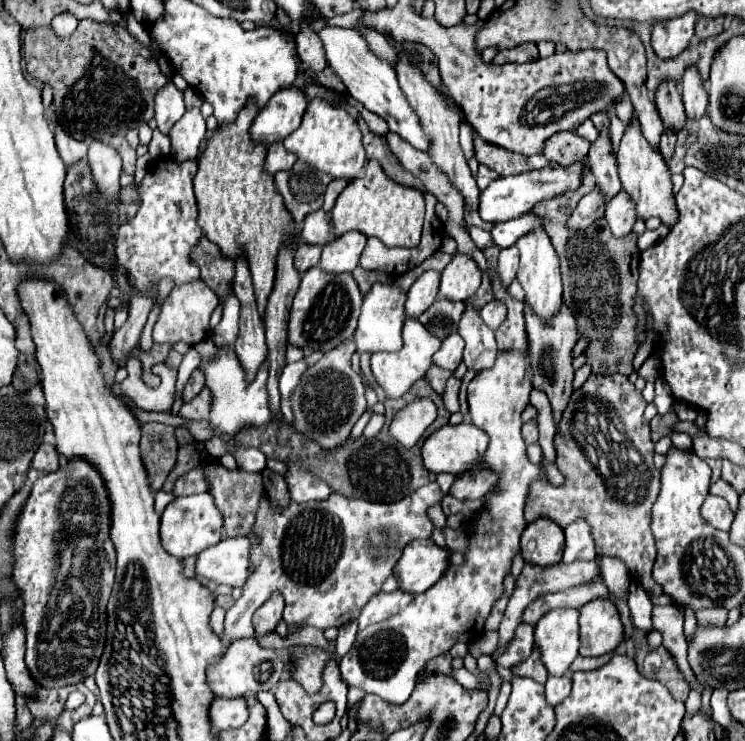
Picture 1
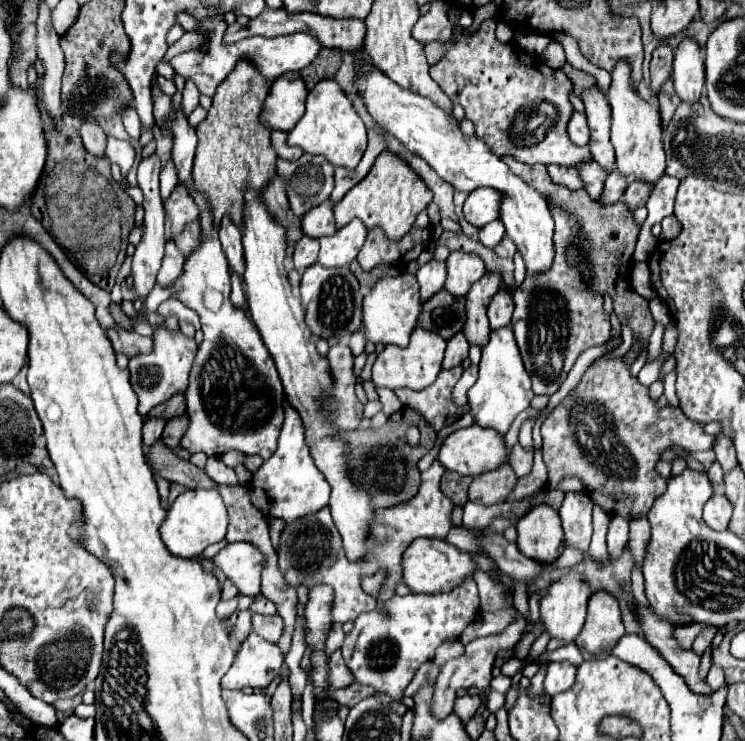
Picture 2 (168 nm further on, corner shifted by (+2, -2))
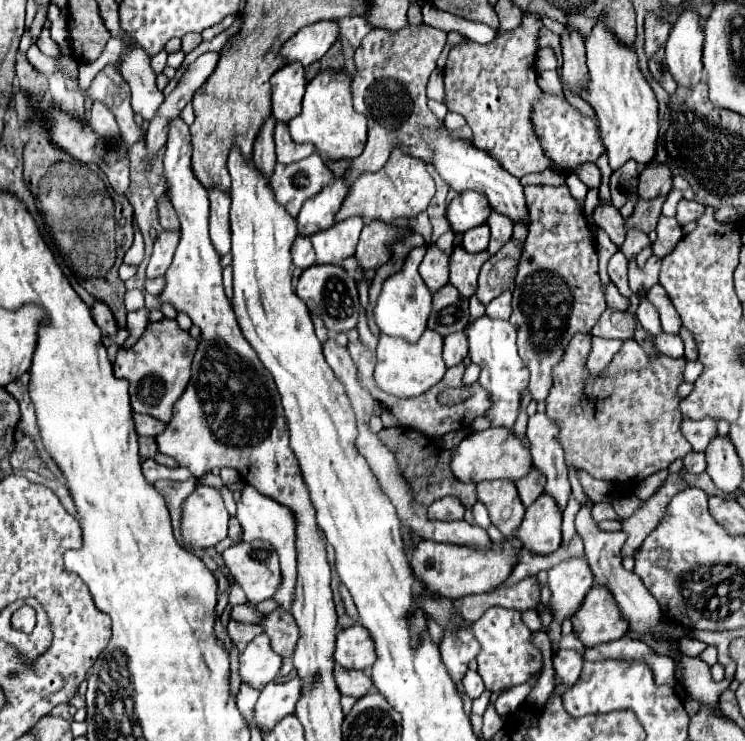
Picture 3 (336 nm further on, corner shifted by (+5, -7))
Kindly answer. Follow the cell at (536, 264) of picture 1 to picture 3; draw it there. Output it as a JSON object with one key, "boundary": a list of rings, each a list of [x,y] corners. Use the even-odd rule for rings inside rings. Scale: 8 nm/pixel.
{"boundary":[[[443,127],[441,133],[433,133],[427,131],[425,139],[431,141],[433,151],[435,151],[435,169],[441,175],[441,179],[457,193],[465,191],[465,189],[475,189],[479,193],[483,193],[491,207],[501,213],[507,215],[511,221],[525,221],[529,223],[529,215],[527,215],[527,205],[525,205],[525,195],[523,195],[523,185],[519,183],[517,177],[513,177],[511,173],[507,173],[493,157],[489,157],[485,151],[459,141],[459,139],[451,139],[451,133]]]}

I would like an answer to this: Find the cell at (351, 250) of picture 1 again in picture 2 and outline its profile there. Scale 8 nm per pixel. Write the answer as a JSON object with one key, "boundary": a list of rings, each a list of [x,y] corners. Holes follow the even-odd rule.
{"boundary":[[[354,218],[350,224],[336,230],[336,234],[320,238],[318,264],[326,268],[350,266],[350,262],[358,256],[358,250],[362,248],[366,234],[366,226],[358,218]]]}

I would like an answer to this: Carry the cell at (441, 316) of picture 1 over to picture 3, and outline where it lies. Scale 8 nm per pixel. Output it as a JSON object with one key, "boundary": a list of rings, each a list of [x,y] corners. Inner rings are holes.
{"boundary":[[[451,285],[441,287],[433,295],[433,311],[429,317],[429,329],[439,331],[443,337],[455,331],[463,331],[469,323],[469,301],[459,295]]]}

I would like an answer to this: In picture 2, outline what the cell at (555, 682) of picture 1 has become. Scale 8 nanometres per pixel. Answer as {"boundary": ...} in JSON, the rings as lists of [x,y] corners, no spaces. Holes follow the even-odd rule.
{"boundary":[[[550,662],[546,668],[544,692],[550,696],[566,692],[574,684],[574,676],[576,676],[576,666],[568,662]]]}

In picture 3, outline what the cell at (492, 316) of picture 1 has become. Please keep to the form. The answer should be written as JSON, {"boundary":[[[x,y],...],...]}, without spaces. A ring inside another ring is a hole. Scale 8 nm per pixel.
{"boundary":[[[503,291],[499,297],[495,297],[485,311],[491,319],[509,319],[511,315],[511,291]]]}

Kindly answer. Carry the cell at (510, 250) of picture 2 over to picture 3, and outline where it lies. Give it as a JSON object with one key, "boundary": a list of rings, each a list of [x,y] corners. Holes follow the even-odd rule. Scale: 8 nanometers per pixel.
{"boundary":[[[491,211],[489,219],[487,219],[487,225],[491,227],[491,241],[489,241],[489,247],[487,249],[493,255],[493,253],[497,253],[511,239],[513,223],[505,215],[499,215],[499,213]]]}

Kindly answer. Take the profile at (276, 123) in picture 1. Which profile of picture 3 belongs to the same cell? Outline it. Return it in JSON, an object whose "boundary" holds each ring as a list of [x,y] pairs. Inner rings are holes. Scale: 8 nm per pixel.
{"boundary":[[[287,63],[271,77],[273,87],[271,115],[277,121],[287,123],[301,113],[301,99],[305,93],[305,85],[307,85],[305,69],[299,67],[299,63]]]}

